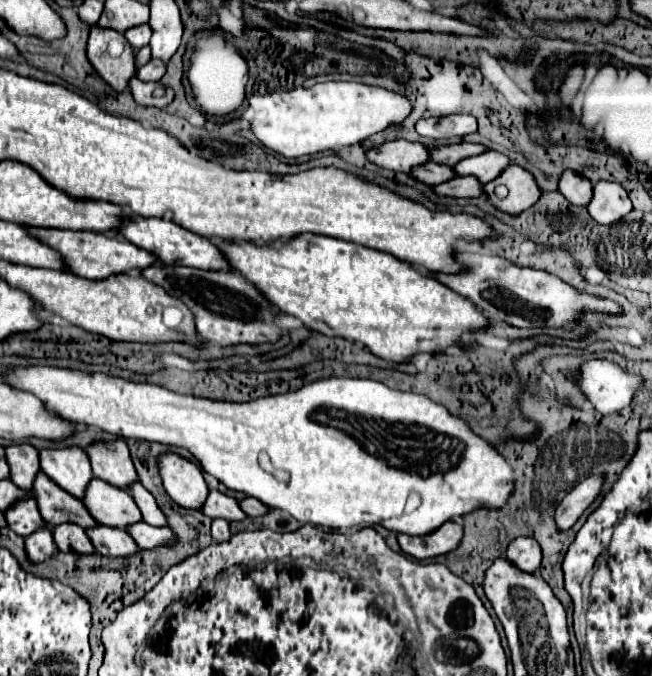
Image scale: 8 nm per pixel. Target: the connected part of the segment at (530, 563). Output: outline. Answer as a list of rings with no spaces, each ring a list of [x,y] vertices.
[[[521,537],[521,539],[511,541],[505,551],[505,557],[509,559],[511,565],[515,565],[517,569],[521,569],[525,573],[535,573],[541,567],[539,543],[529,537]]]

